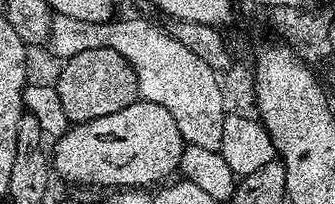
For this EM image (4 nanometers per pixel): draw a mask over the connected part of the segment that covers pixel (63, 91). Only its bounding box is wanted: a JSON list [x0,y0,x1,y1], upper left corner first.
[54,49,140,124]

